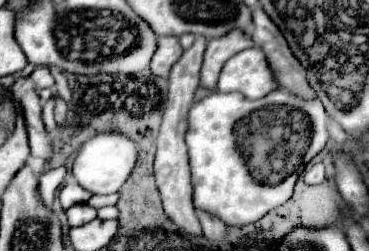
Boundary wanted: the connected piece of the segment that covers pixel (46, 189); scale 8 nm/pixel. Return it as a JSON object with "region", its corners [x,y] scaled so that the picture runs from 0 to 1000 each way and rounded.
{"region":[[[173,661],[130,669],[130,677],[119,677],[119,685],[103,693],[103,781],[108,781],[108,797],[114,797],[119,821],[136,821],[141,813],[146,773],[152,773],[152,749],[173,717],[173,701],[179,701]]]}

